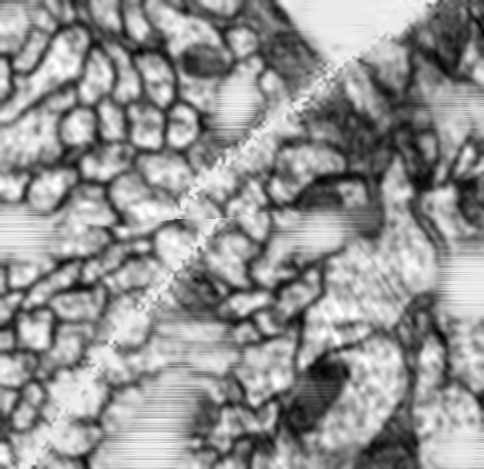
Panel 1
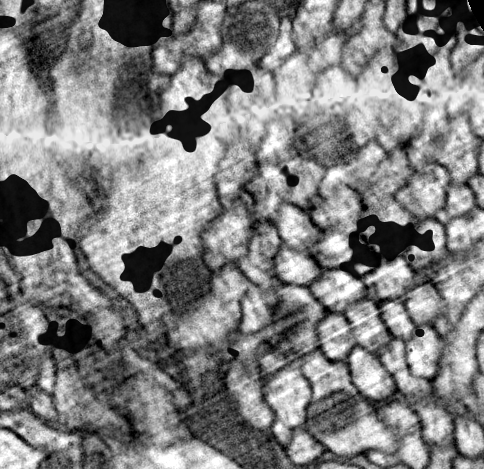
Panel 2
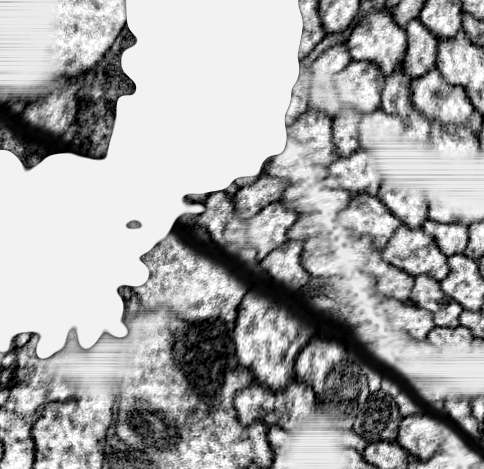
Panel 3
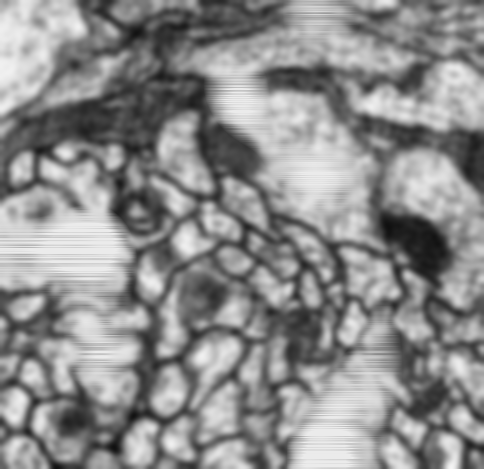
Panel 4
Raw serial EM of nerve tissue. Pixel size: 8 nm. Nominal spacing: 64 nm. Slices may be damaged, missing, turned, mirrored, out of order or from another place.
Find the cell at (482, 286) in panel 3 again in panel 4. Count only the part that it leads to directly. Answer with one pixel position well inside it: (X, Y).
(239, 459)

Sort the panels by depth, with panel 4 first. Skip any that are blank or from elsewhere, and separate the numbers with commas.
4, 1, 2, 3

